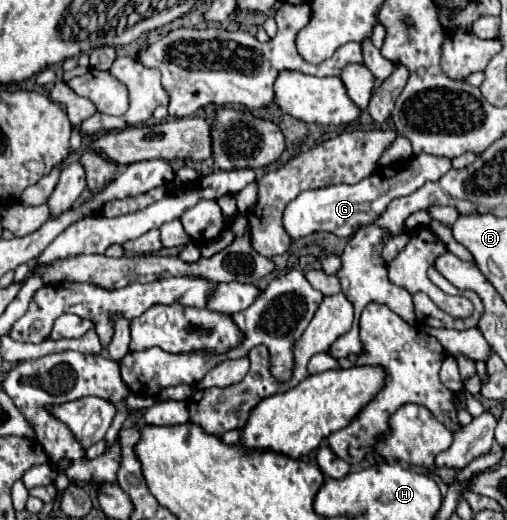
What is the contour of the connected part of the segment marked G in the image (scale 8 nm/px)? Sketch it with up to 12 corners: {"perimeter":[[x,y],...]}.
{"perimeter":[[416,154],[352,186],[302,192],[286,206],[292,238],[348,238],[390,200],[440,180],[448,158]]}

